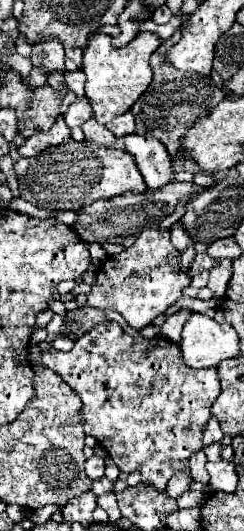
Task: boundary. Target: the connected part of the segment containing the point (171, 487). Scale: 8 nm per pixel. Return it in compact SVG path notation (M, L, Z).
M188 470L178 472L178 474L176 474L176 476L174 476L174 478L168 482L166 494L168 494L168 496L172 496L172 498L176 500L180 494L184 494L184 492L188 490L190 482L192 482L192 478L190 478L190 472L188 472Z

